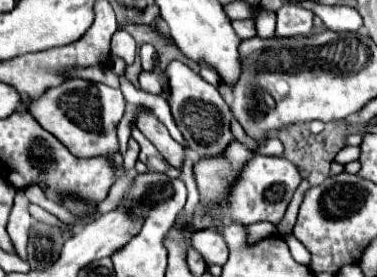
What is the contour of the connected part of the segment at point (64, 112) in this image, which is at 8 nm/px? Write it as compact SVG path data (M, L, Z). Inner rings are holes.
M66 79L58 87L46 89L40 97L28 101L26 111L58 141L62 141L70 153L82 159L90 157L106 157L114 161L116 179L122 173L122 155L120 143L116 135L116 127L124 115L126 99L120 89L108 89L104 85L90 85L88 89L80 89L80 79ZM30 103L30 105L28 105Z

